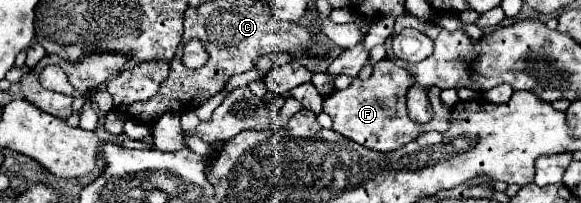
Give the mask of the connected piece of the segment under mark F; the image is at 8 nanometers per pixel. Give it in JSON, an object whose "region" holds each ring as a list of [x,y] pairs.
{"region":[[[383,58],[383,60],[375,62],[371,78],[367,78],[367,80],[355,78],[349,88],[337,90],[331,96],[327,96],[323,102],[323,112],[333,118],[335,132],[339,132],[341,136],[345,136],[365,148],[379,150],[379,152],[397,150],[397,148],[409,144],[411,140],[419,138],[425,130],[449,128],[451,108],[441,102],[439,88],[429,90],[429,102],[433,106],[433,120],[427,124],[415,124],[409,120],[407,108],[405,108],[405,94],[407,94],[409,84],[411,84],[411,76],[403,68],[399,68],[395,62],[391,62],[389,58]]]}

